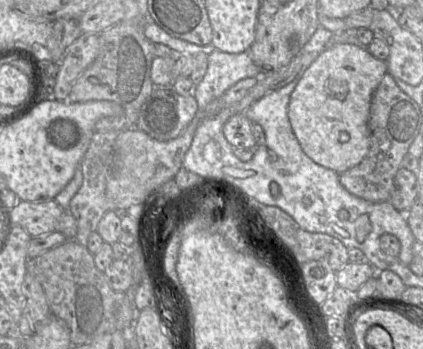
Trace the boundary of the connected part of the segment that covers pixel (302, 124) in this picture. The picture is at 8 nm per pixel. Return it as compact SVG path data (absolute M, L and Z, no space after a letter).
M352 43L327 47L309 65L291 93L288 118L305 154L318 165L340 174L358 165L370 148L369 114L373 94L384 75L387 63L374 57L366 48Z

